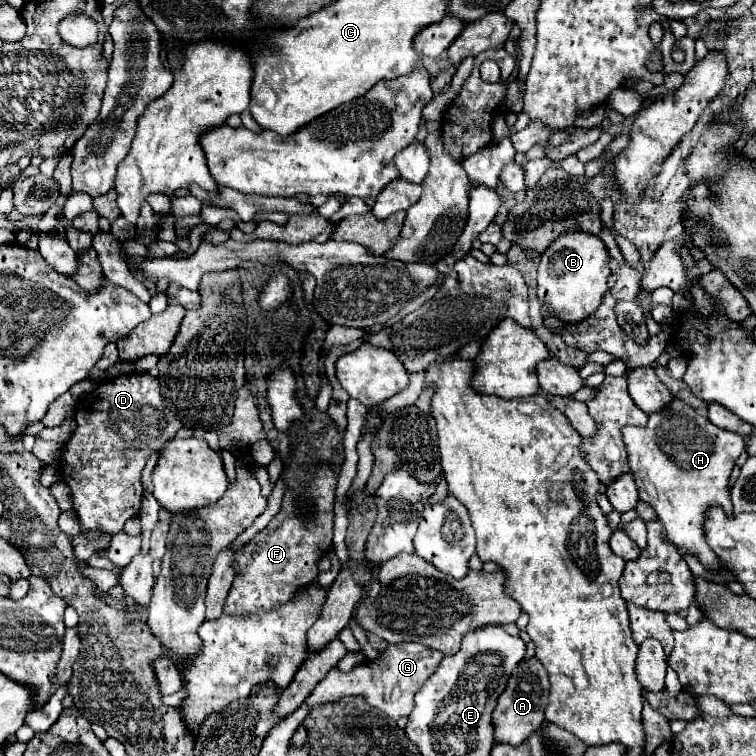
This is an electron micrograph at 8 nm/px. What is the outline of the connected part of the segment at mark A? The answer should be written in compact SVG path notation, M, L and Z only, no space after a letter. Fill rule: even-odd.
M533 656L519 662L519 666L513 670L509 684L505 692L499 698L493 726L495 726L495 742L507 742L511 746L521 744L531 732L535 732L543 722L543 712L549 700L549 674L543 668L543 664Z

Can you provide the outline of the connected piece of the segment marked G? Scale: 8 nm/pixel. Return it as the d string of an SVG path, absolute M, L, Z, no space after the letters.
M419 642L393 644L393 646L387 646L387 650L383 650L373 662L359 664L351 672L341 672L339 668L333 668L317 684L305 703L311 708L317 704L335 702L343 696L363 696L363 698L367 698L367 702L371 706L389 714L393 720L399 720L401 716L411 714L415 692L421 690L425 680L433 674L433 670L441 662L441 658L443 658L443 654L439 650L427 648Z

